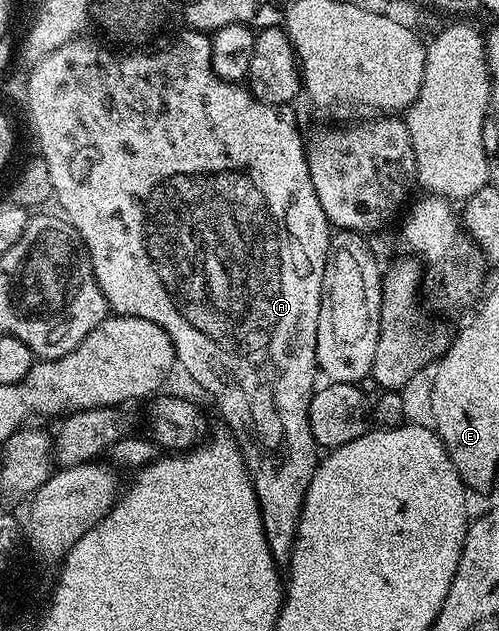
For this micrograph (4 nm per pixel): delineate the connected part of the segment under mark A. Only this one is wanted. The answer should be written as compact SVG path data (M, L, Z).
M195 30L193 34L185 36L183 43L155 58L111 57L99 50L93 37L84 37L74 37L70 46L56 54L44 56L28 74L25 103L29 112L28 122L34 125L32 134L37 141L40 157L48 164L54 198L64 208L66 221L76 228L90 253L92 272L96 276L96 284L100 284L100 292L104 292L107 307L114 314L136 316L140 320L152 320L152 324L158 324L168 334L168 340L172 340L177 365L183 366L190 373L191 380L199 382L214 397L214 406L219 416L234 429L232 437L246 461L268 548L274 553L275 562L285 563L294 549L304 496L320 461L320 447L310 431L310 401L316 389L314 376L319 373L316 358L317 321L320 317L321 284L332 235L330 221L324 216L324 208L320 208L320 199L316 197L316 188L312 188L304 134L302 138L289 105L264 104L245 85L226 82L214 74L209 33Z

